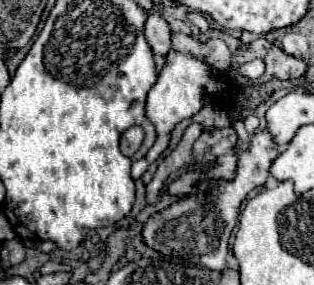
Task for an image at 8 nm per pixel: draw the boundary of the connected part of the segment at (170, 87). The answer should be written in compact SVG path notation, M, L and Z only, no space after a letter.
M169 51L165 57L165 65L157 73L157 81L147 95L145 115L157 129L157 141L153 143L145 159L149 163L155 163L159 159L159 155L167 149L171 129L183 119L191 119L195 113L199 113L199 109L205 105L207 95L221 95L225 99L225 93L227 79L221 77L219 71L207 71L207 67L199 63L199 59L191 59L191 55L183 55L179 51Z

